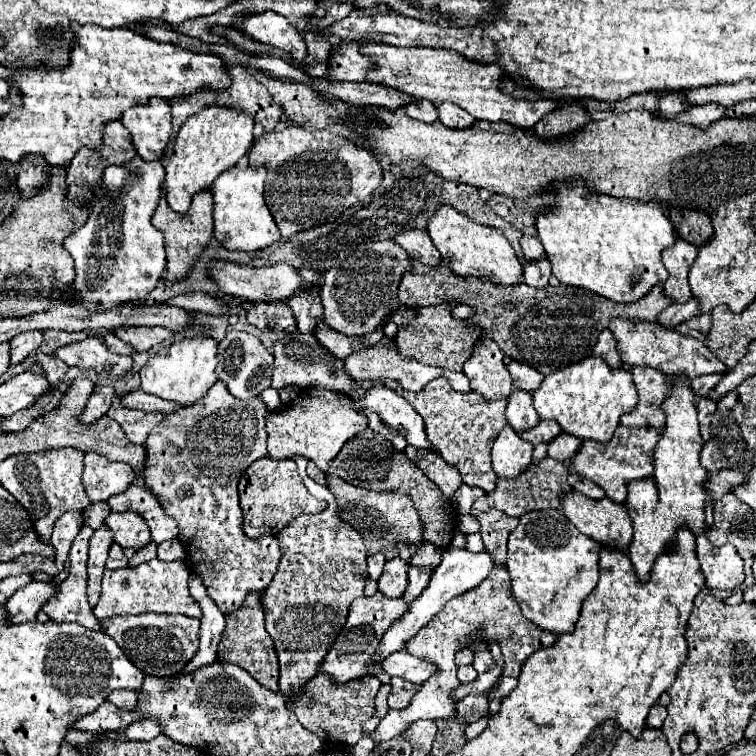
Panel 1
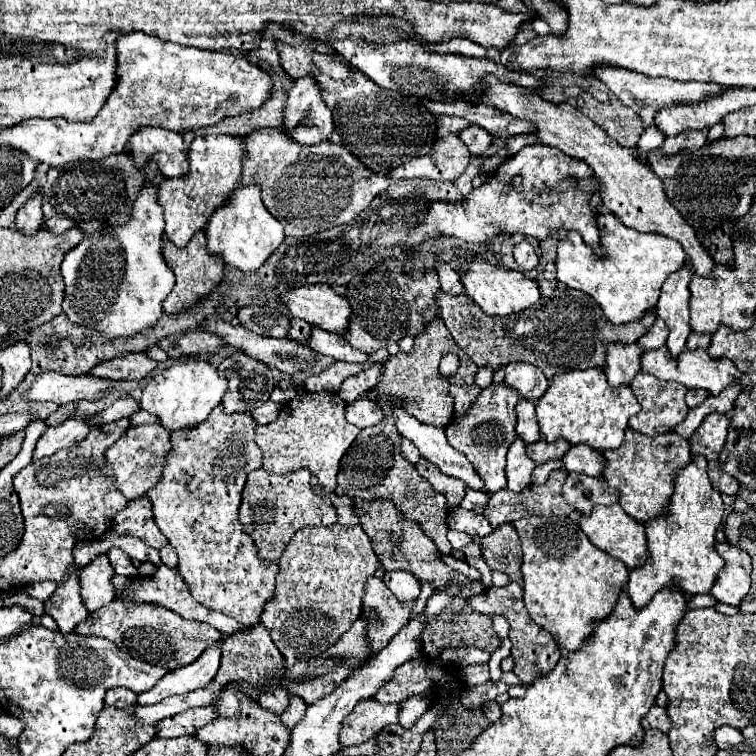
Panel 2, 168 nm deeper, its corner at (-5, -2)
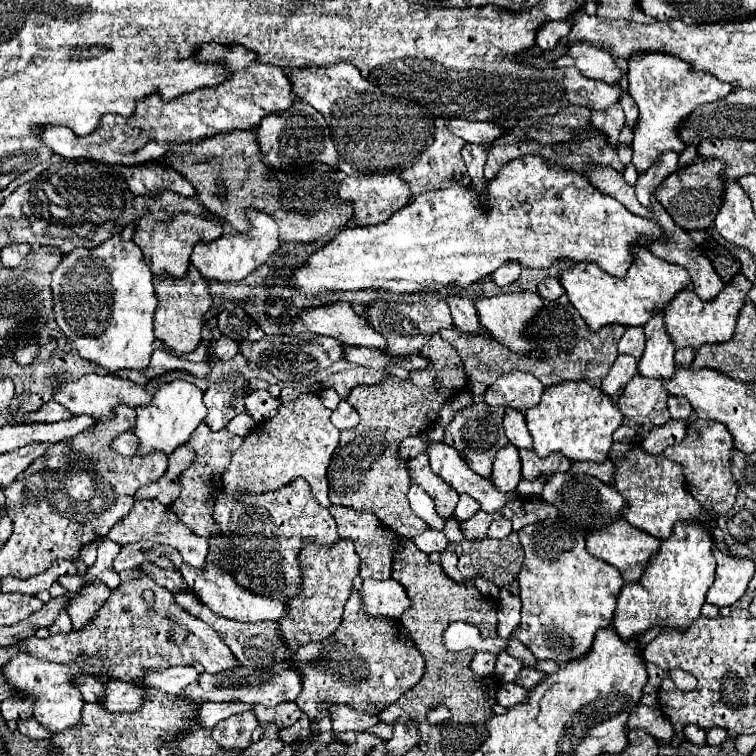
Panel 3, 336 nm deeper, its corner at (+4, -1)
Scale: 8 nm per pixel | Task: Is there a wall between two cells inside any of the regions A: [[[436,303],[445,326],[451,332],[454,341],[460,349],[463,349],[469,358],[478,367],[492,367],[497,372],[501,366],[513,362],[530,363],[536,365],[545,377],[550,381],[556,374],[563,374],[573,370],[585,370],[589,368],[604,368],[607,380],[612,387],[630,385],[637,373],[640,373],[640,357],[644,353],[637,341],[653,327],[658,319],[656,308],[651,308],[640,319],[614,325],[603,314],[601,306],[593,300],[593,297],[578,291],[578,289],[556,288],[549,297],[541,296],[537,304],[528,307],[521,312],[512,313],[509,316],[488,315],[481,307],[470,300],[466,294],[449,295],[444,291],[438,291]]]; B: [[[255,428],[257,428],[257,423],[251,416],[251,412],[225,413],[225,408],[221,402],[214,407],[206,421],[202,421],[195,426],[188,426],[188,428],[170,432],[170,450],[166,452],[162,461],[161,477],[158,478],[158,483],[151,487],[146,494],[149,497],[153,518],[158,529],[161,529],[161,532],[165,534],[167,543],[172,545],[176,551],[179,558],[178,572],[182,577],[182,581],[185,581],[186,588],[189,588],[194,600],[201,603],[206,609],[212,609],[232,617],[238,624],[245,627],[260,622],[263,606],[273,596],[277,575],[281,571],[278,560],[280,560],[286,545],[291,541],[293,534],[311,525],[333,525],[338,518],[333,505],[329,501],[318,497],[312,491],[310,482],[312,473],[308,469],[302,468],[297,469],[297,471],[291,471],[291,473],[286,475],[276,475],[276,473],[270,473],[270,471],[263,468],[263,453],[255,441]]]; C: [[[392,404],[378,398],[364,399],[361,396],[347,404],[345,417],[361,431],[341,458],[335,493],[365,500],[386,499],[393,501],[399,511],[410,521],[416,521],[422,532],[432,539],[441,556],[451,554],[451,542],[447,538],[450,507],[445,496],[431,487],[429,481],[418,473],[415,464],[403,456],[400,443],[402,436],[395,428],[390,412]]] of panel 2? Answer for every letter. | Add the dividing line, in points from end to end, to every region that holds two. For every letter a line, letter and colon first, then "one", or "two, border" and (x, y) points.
A: two, border (636, 344), (620, 341), (609, 342), (605, 346), (604, 367)
B: two, border (262, 466), (246, 477), (238, 520), (259, 554), (266, 561), (277, 561)
C: two, border (371, 400), (375, 400), (383, 408), (384, 419), (380, 423), (366, 426), (361, 430)

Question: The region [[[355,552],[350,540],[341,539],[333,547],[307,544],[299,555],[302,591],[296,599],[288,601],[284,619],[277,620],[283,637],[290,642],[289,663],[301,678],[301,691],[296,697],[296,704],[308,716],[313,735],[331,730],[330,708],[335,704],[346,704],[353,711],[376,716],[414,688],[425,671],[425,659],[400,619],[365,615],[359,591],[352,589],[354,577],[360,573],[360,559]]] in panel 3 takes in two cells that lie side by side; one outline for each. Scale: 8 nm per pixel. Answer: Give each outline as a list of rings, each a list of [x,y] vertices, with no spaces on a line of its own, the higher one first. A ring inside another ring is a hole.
[[[341,539],[333,547],[323,547],[316,543],[307,544],[300,552],[300,570],[302,571],[302,591],[296,599],[287,603],[287,615],[277,620],[282,635],[290,642],[289,654],[294,653],[300,645],[321,641],[332,636],[339,628],[345,610],[346,601],[353,592],[352,582],[360,573],[360,559],[350,540]]]
[[[359,591],[350,593],[341,624],[336,632],[321,641],[300,645],[300,648],[289,655],[289,663],[295,667],[301,678],[301,691],[296,697],[296,704],[301,712],[308,716],[313,735],[331,730],[330,708],[335,704],[346,704],[353,711],[376,716],[394,704],[405,692],[414,688],[425,671],[425,659],[400,619],[365,615]]]

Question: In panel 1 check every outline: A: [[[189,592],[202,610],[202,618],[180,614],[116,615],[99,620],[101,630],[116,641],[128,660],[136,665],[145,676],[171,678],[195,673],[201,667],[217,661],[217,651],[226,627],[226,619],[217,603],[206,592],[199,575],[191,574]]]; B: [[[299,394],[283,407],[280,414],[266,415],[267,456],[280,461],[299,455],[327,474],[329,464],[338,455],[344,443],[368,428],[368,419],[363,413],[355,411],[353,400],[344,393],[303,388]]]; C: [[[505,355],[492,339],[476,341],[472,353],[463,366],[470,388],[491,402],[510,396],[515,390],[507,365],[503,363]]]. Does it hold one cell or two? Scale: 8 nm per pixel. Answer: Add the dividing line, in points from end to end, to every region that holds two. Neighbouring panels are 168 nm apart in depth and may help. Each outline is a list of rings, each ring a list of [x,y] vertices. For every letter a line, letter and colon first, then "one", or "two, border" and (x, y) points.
A: two, border (199, 619), (197, 651), (178, 674)
B: one
C: one

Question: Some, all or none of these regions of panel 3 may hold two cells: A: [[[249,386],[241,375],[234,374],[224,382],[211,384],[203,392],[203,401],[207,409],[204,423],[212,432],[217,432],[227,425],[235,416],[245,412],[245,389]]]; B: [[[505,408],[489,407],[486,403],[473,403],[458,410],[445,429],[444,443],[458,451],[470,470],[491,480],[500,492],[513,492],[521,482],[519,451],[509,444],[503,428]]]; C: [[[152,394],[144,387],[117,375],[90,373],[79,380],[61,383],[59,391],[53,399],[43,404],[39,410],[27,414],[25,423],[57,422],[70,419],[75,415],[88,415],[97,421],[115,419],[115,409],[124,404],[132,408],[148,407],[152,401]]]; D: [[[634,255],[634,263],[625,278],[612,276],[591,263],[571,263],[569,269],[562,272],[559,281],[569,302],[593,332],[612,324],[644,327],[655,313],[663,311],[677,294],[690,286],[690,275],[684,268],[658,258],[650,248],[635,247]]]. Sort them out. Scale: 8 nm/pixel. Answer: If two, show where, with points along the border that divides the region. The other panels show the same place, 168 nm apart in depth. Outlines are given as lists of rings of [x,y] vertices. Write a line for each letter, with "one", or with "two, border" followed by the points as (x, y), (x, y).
A: one
B: two, border (508, 444), (506, 443), (493, 456), (489, 479)
C: two, border (52, 399), (61, 403), (75, 414)
D: one

